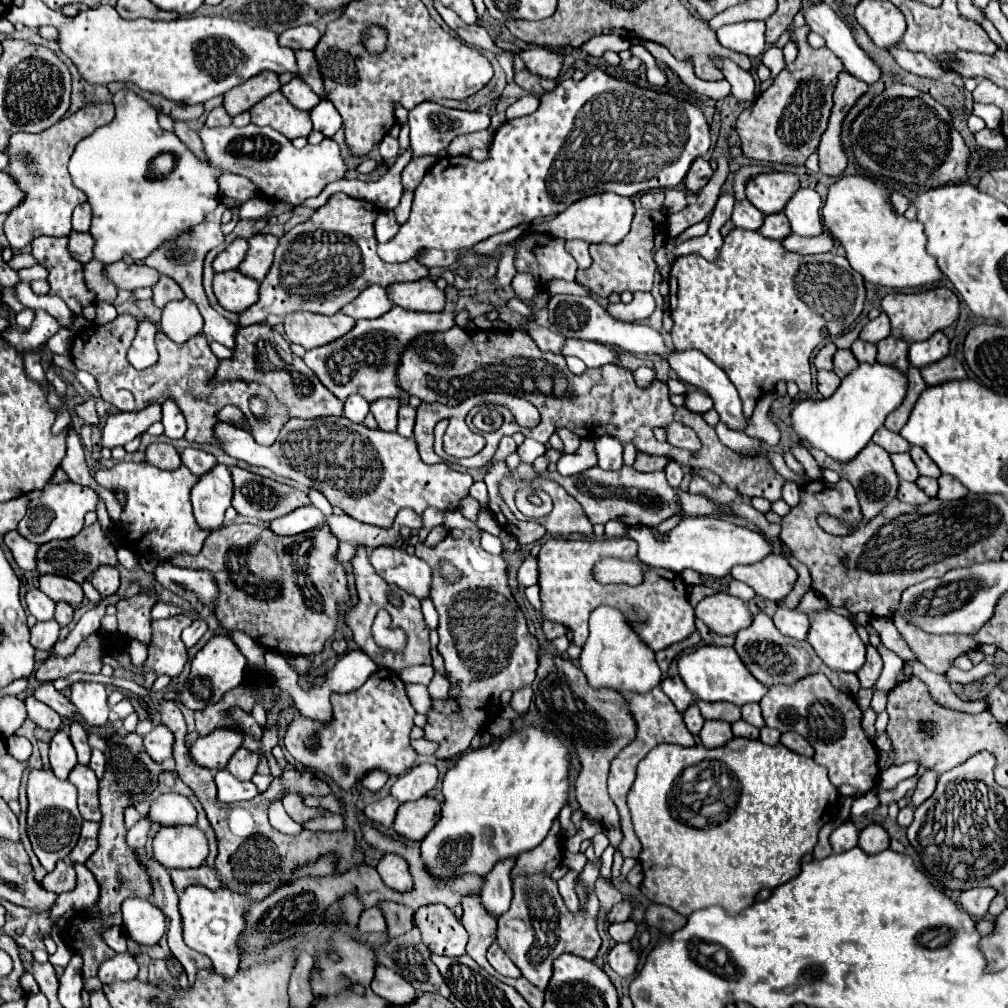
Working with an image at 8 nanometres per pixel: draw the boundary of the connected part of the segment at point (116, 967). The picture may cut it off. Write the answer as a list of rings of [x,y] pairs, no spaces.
[[[116,953],[108,961],[104,961],[98,971],[98,979],[104,985],[108,985],[116,979],[128,981],[128,979],[134,979],[136,975],[138,975],[138,963],[134,961],[134,957],[130,953]]]

